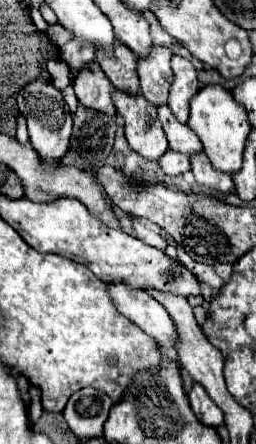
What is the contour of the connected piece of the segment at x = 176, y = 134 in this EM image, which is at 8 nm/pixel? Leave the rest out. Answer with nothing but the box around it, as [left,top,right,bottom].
[158,106,202,156]

